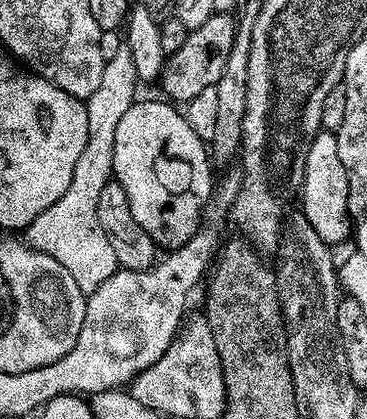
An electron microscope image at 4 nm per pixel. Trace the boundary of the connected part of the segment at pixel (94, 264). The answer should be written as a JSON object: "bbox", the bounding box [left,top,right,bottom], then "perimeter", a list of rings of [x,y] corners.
{"bbox":[26,45,138,293],"perimeter":[[[122,45],[114,57],[105,62],[101,84],[85,100],[86,149],[82,149],[82,154],[74,164],[74,177],[70,177],[66,193],[62,193],[62,197],[58,197],[58,201],[54,201],[54,205],[50,205],[46,213],[38,213],[36,220],[26,229],[28,246],[54,257],[54,261],[58,261],[58,265],[63,265],[70,277],[74,277],[78,289],[85,293],[96,291],[98,285],[102,285],[102,281],[106,281],[118,269],[113,247],[98,221],[98,197],[107,183],[114,179],[112,162],[115,132],[123,114],[136,101],[136,87],[138,88],[138,80],[134,61],[128,47]]]}

